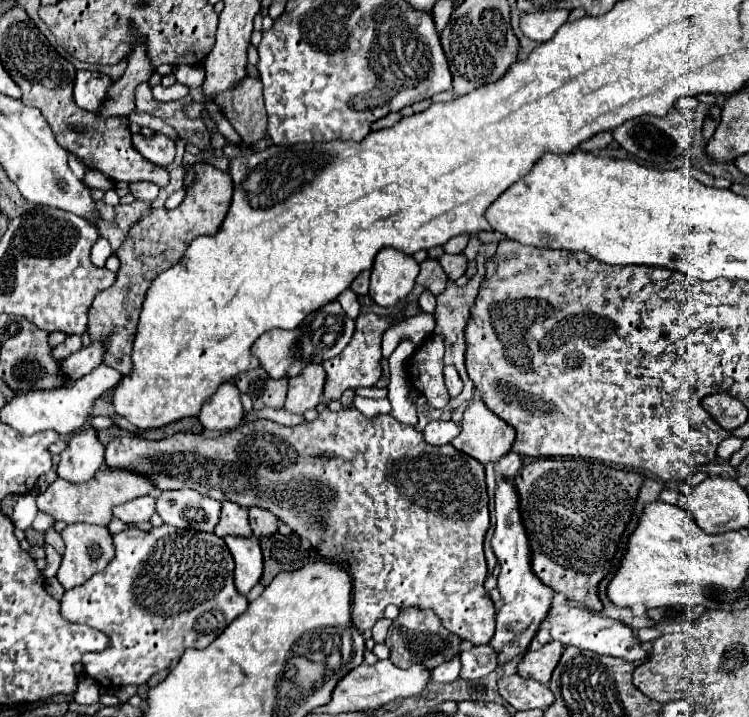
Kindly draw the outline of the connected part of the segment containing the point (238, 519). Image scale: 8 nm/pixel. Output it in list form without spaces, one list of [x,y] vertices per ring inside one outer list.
[[[223,502],[223,514],[221,514],[221,520],[215,528],[215,534],[219,538],[225,538],[225,536],[251,538],[253,530],[249,528],[247,510],[241,506],[235,506],[233,502]]]

